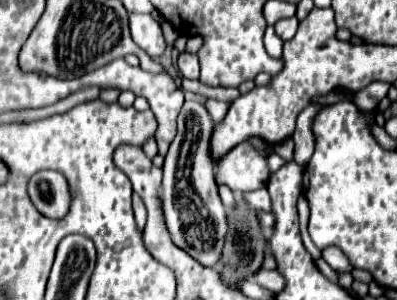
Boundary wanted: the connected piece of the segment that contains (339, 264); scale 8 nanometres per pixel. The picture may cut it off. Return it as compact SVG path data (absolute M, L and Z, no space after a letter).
M325 248L323 250L323 260L337 272L351 272L351 264L347 260L347 256L339 250L339 248Z

